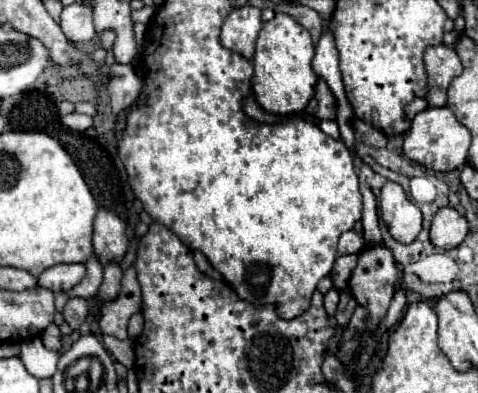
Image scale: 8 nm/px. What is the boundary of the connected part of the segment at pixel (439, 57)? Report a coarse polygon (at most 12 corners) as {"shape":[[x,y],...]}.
{"shape":[[428,47],[428,107],[444,107],[448,85],[462,73],[456,51]]}

